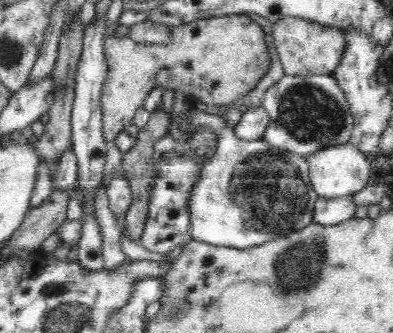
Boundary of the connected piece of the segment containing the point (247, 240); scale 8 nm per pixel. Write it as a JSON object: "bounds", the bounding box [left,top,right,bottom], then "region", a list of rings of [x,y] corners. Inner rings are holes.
{"bounds":[181,107,318,248],"region":[[[196,107],[189,110],[189,115],[181,121],[181,127],[185,125],[191,125],[192,128],[204,126],[217,136],[217,153],[213,161],[202,167],[188,193],[185,214],[190,225],[191,241],[213,247],[253,248],[300,231],[312,223],[311,212],[318,197],[312,189],[311,181],[303,179],[299,169],[285,157],[279,156],[263,139],[241,140],[229,128],[225,128],[215,114],[199,111]]]}

